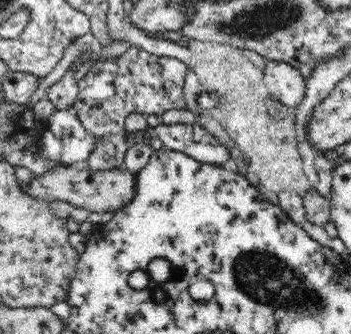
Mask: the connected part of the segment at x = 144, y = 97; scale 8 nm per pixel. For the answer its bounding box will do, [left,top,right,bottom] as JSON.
[73,46,187,171]

